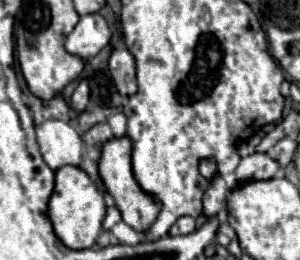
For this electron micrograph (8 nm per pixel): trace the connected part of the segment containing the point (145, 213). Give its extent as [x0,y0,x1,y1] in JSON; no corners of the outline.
[99,136,159,232]

